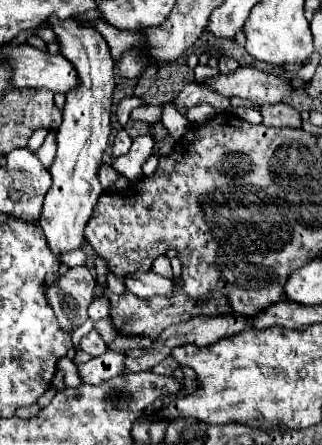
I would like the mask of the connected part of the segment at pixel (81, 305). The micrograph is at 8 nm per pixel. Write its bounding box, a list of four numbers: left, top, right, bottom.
[44,267,96,333]

